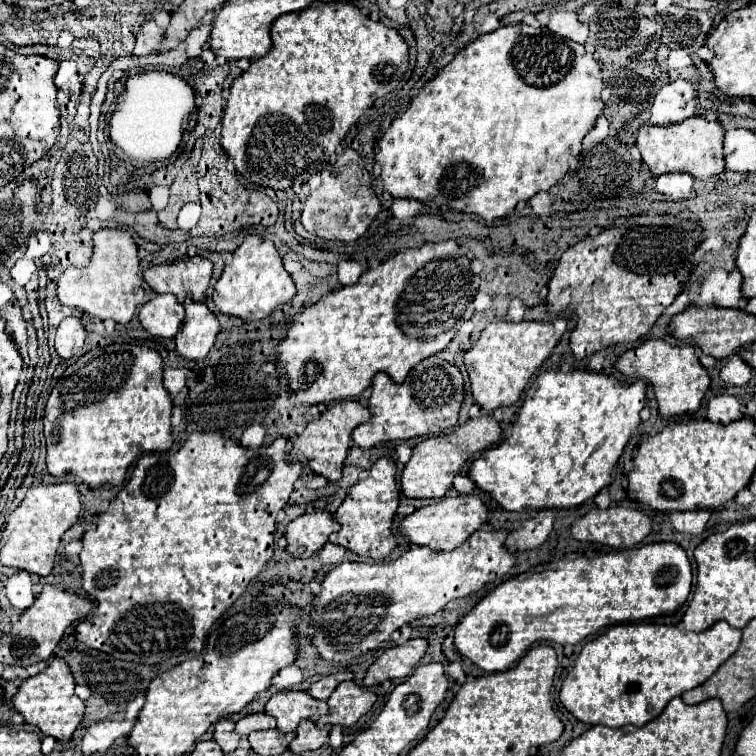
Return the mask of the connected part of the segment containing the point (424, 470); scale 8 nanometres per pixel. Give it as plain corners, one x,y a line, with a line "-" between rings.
484,414
480,418
470,418
464,426
458,426
446,434
430,436
422,440
418,446
414,446
414,454
410,462
402,470
402,492
408,498
440,498
446,494
446,490
452,486
454,476
460,472
464,462
474,458
478,452
486,450
488,446
496,444
500,440
502,428
498,420
490,414

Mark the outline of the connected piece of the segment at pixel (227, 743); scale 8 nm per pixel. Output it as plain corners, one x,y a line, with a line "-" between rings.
222,718
220,722
216,722
216,726
214,726
214,740
220,744
220,748
224,752
236,750
240,736
234,732
234,720

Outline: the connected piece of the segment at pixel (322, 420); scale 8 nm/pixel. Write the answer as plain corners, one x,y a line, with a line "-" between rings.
342,400
338,404
332,404
324,414
320,414
320,418
308,422
304,432
294,440
294,450
300,450
300,454
308,460
310,468
316,474
324,476
330,482
338,482
342,476
342,466
348,448
352,444
352,430
368,420
370,420
370,410
358,400

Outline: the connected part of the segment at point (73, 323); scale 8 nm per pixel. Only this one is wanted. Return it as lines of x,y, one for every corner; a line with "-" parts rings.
64,318
56,330
56,352
68,360
80,352
84,346
86,330
80,318

